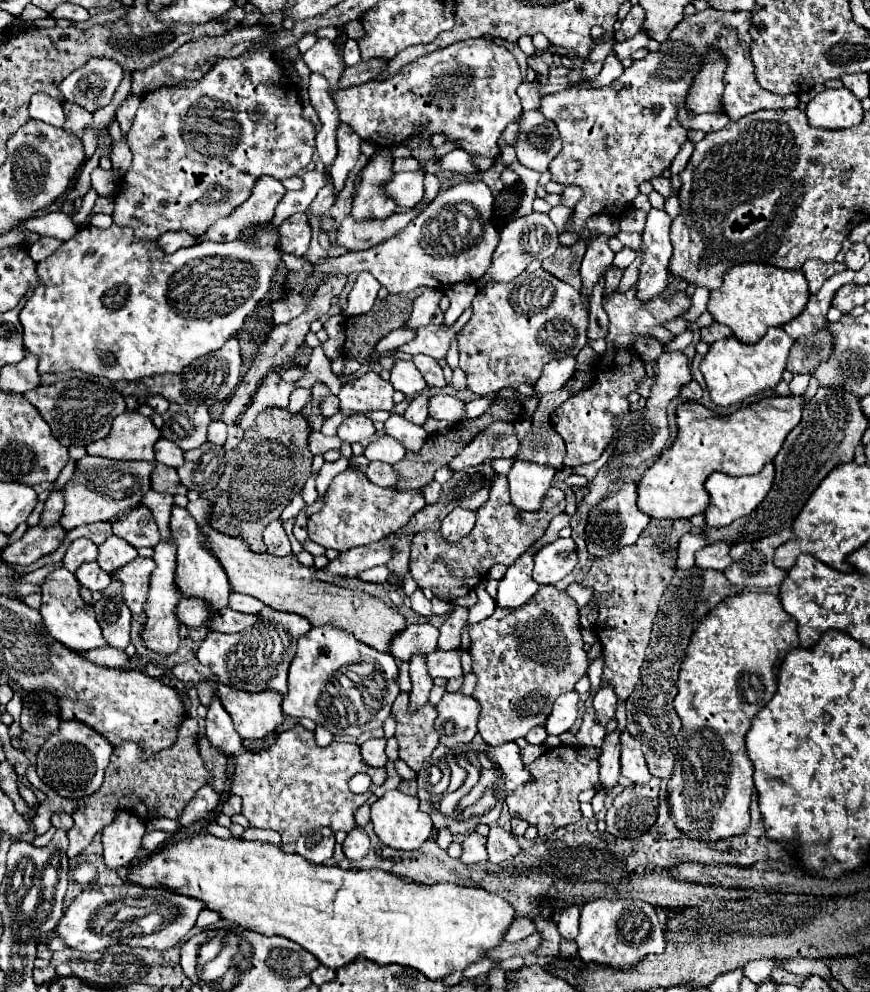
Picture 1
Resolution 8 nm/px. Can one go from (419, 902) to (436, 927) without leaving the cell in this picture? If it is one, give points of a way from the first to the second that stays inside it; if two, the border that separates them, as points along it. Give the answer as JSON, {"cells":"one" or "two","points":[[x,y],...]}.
{"cells":"one","points":[[429,915]]}

